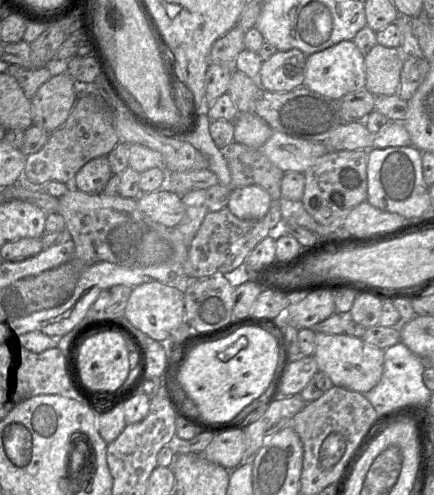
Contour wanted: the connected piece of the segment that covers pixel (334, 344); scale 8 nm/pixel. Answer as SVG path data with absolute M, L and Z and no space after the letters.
M316 332L313 358L319 371L324 372L332 380L334 386L365 394L382 378L384 350L363 342L361 338L346 334Z

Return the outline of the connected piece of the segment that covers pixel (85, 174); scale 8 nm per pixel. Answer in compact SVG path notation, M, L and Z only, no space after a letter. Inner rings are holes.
M107 156L97 157L78 171L72 186L88 194L102 193L112 175Z

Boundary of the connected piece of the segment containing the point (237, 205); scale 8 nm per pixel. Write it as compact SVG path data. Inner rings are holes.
M248 185L230 188L227 208L241 220L259 220L263 218L271 205L271 196L262 187Z

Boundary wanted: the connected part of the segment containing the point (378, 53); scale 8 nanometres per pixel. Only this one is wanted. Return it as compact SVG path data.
M376 44L364 55L365 88L377 97L396 94L401 69L399 48Z

